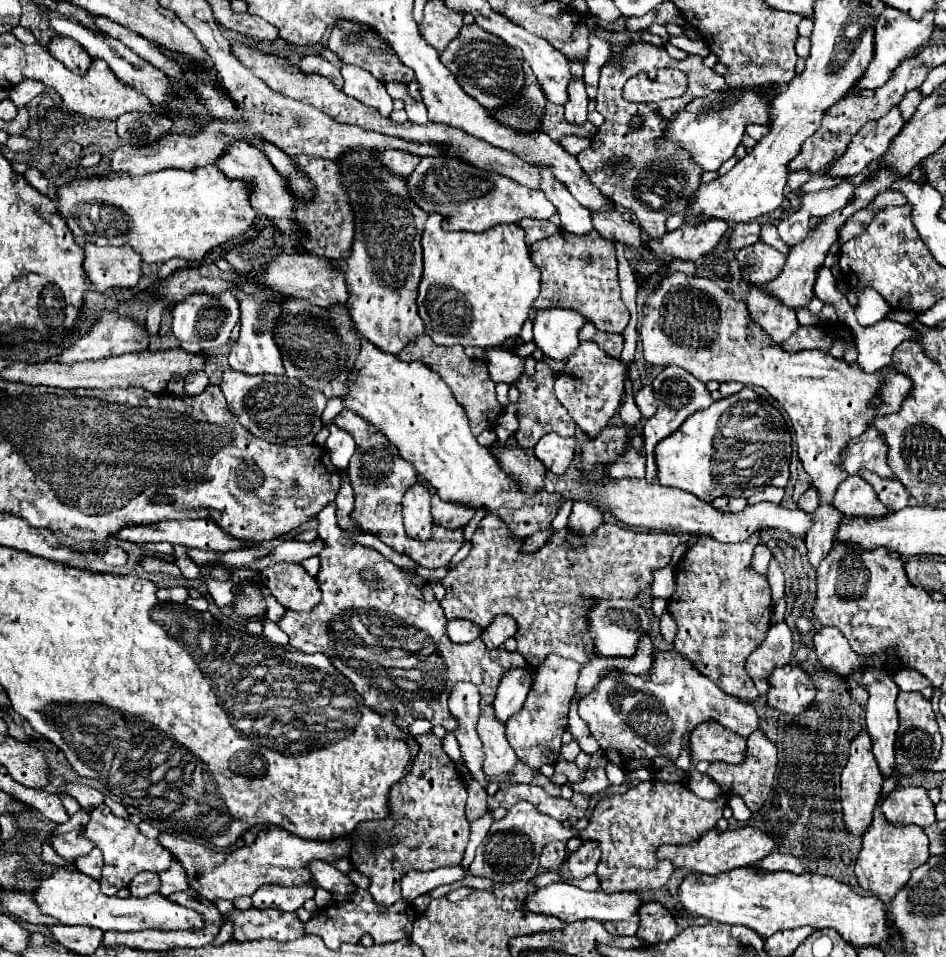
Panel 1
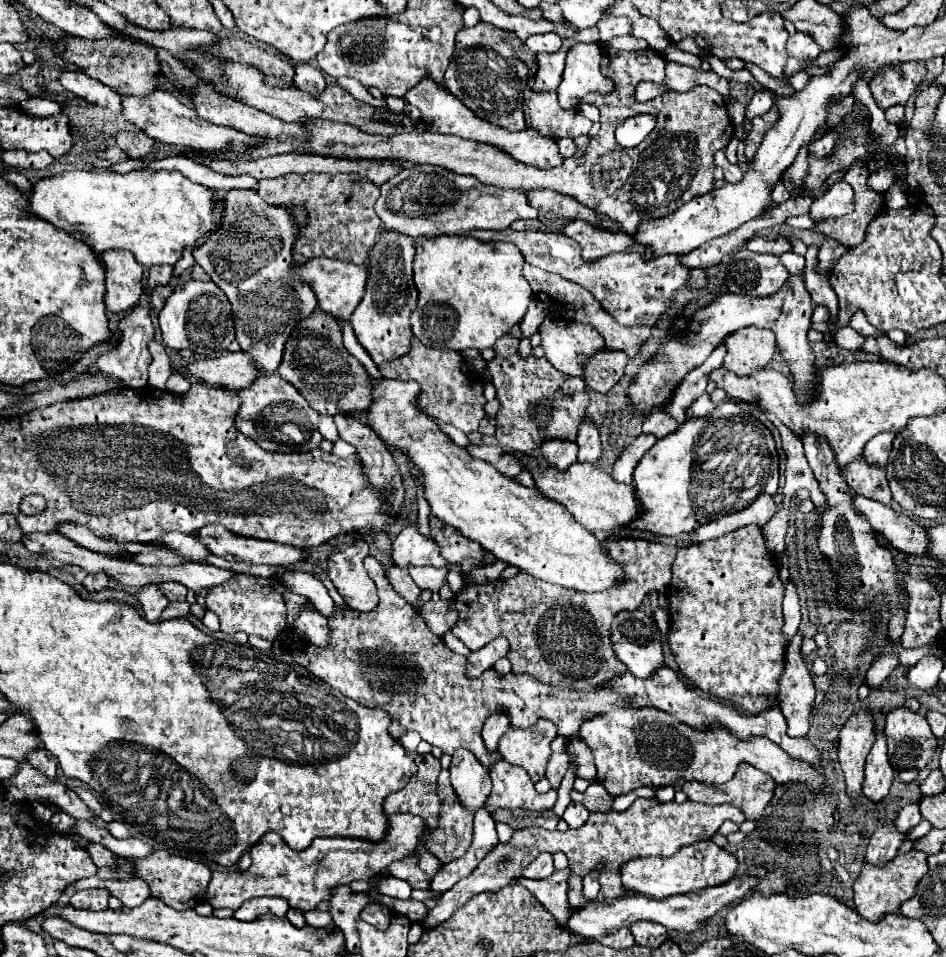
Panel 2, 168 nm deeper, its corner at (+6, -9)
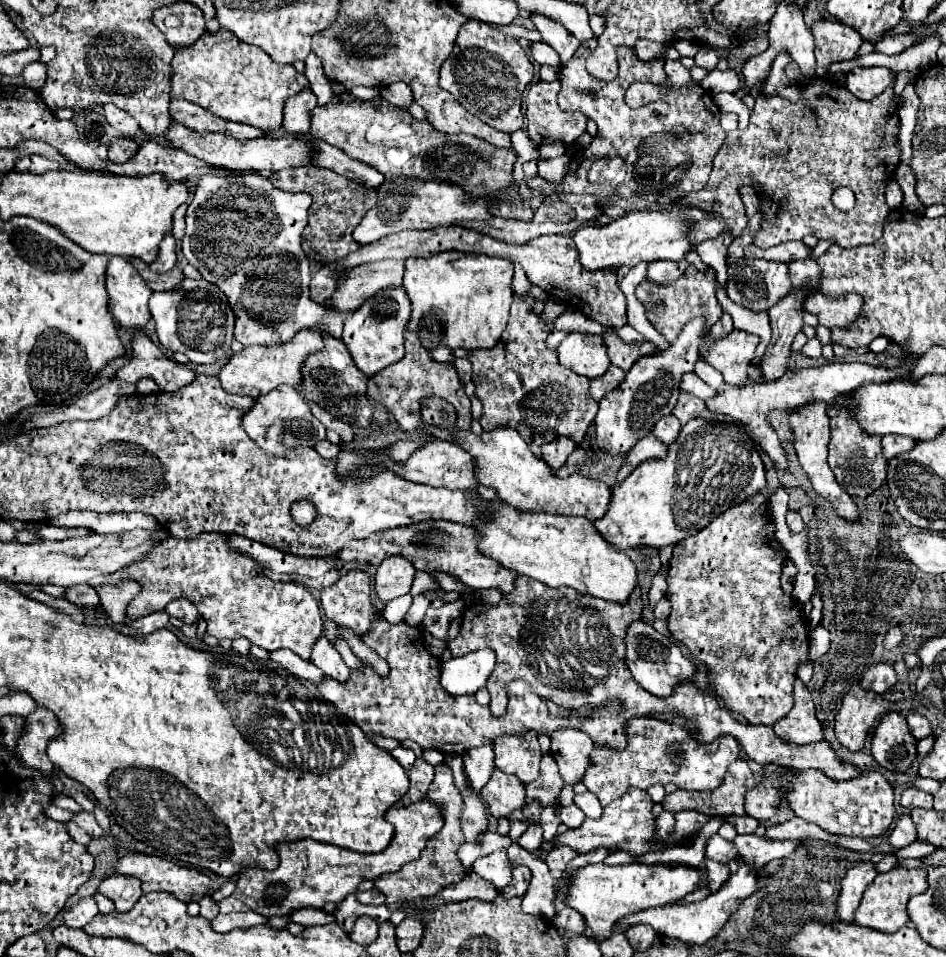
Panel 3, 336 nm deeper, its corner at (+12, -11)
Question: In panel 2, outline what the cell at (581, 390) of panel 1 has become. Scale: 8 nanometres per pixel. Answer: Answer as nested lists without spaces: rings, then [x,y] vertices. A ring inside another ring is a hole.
[[[586,417],[584,423],[580,425],[578,431],[578,439],[576,439],[580,451],[578,451],[578,461],[580,463],[596,463],[602,455],[602,447],[600,447],[600,435],[598,435],[598,427]]]

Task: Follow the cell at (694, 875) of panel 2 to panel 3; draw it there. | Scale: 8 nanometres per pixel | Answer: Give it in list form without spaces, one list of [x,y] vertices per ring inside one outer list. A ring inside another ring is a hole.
[[[640,861],[628,863],[628,865],[586,865],[580,867],[572,875],[572,883],[568,887],[566,903],[574,907],[578,913],[584,915],[588,931],[592,931],[594,937],[610,937],[612,925],[636,911],[650,909],[650,907],[662,907],[666,903],[676,903],[688,893],[700,889],[704,879],[704,873],[692,865],[646,865]]]

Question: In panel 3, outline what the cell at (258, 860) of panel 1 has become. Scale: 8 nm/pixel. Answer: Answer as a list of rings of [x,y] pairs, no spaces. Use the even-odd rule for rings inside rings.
[[[424,799],[422,803],[412,803],[410,807],[390,807],[386,811],[385,819],[394,825],[394,837],[390,845],[380,851],[378,855],[364,855],[350,849],[342,849],[338,845],[320,843],[314,839],[302,839],[294,843],[278,843],[276,851],[280,853],[280,863],[274,871],[262,869],[262,867],[248,867],[240,873],[236,891],[224,899],[218,901],[220,913],[232,913],[232,911],[262,911],[268,917],[288,917],[296,909],[302,907],[318,907],[322,909],[326,903],[340,903],[348,893],[354,893],[356,887],[370,879],[384,873],[400,871],[406,863],[418,859],[420,851],[426,845],[426,839],[430,835],[438,833],[442,829],[442,813],[438,807],[430,807],[430,801]],[[250,887],[250,895],[244,893],[244,889]]]

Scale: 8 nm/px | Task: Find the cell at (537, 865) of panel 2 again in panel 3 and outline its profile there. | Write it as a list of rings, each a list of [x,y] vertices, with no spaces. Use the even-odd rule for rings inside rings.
[[[518,865],[512,869],[512,881],[502,889],[502,893],[510,897],[524,895],[530,885],[530,879],[532,879],[532,871],[526,865]]]

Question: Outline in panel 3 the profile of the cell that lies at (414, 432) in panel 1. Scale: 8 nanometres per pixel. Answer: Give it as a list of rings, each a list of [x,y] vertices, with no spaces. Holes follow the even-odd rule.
[[[478,489],[464,491],[464,495],[474,501],[480,509],[480,515],[474,521],[476,545],[478,551],[510,571],[528,575],[536,581],[542,581],[548,587],[572,587],[578,593],[588,593],[606,601],[624,603],[630,595],[630,589],[636,585],[636,565],[632,559],[610,547],[592,523],[582,523],[582,519],[562,519],[560,515],[526,515],[514,511],[508,503],[500,499],[486,501],[480,497]]]

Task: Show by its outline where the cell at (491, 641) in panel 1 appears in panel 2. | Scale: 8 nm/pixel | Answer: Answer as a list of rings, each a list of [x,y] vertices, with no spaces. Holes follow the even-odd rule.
[[[496,637],[488,645],[484,645],[482,649],[470,653],[466,657],[466,675],[468,675],[468,679],[476,679],[484,671],[492,669],[498,659],[506,657],[506,653],[508,653],[508,641],[504,637]]]

